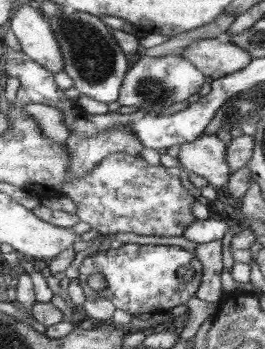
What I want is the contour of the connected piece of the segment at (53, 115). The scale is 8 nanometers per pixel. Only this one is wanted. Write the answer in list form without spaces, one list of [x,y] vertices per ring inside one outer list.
[[[29,103],[23,106],[23,111],[27,111],[29,115],[33,115],[37,119],[45,137],[49,137],[57,143],[65,143],[69,137],[69,128],[65,125],[65,117],[63,117],[61,109],[44,104]]]

